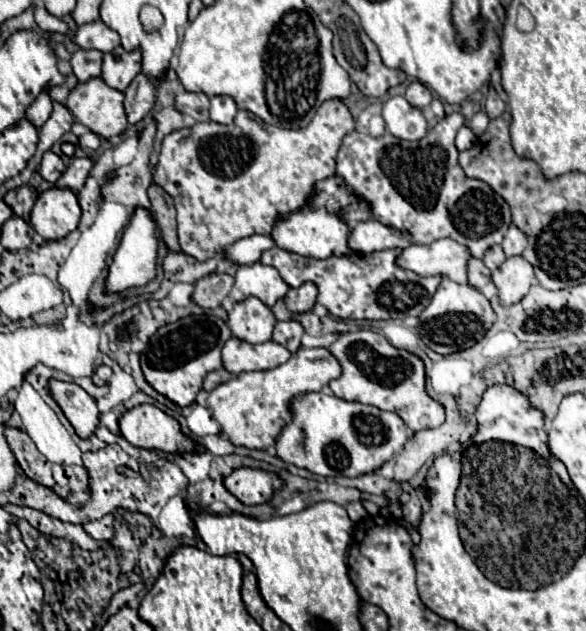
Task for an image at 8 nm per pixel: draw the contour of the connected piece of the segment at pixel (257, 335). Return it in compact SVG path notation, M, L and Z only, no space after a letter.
M249 296L243 302L237 302L227 318L233 338L239 338L249 344L261 344L271 340L275 326L275 316L259 298Z

